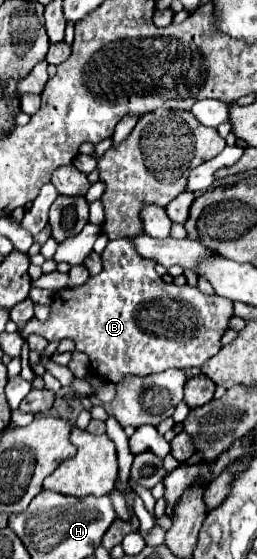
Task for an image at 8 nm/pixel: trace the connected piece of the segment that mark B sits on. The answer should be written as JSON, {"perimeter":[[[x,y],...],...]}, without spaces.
{"perimeter":[[[130,239],[110,241],[102,263],[102,273],[90,277],[84,287],[56,293],[46,323],[32,319],[22,333],[26,337],[38,333],[48,341],[74,339],[76,351],[86,353],[94,363],[94,373],[110,383],[126,375],[146,377],[172,367],[202,367],[220,351],[220,339],[234,317],[232,301],[204,295],[198,287],[164,283],[154,269],[156,263],[144,259]]]}

